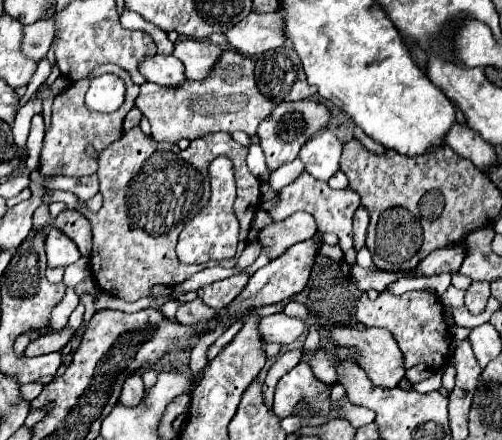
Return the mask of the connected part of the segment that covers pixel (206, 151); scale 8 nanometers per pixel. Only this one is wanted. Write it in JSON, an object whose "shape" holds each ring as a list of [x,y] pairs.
{"shape":[[[136,127],[126,131],[120,141],[108,145],[101,153],[97,153],[90,145],[86,153],[98,159],[100,193],[104,195],[104,205],[98,213],[92,213],[79,201],[76,210],[92,225],[94,247],[90,269],[102,291],[134,303],[140,297],[154,297],[154,285],[174,287],[196,271],[215,266],[215,261],[203,265],[180,263],[174,249],[186,219],[190,221],[194,211],[198,211],[208,201],[208,165],[218,155],[226,155],[234,163],[238,191],[234,213],[240,223],[240,243],[233,258],[218,261],[217,264],[221,267],[234,267],[236,259],[246,247],[246,235],[250,231],[256,207],[260,205],[260,181],[252,177],[246,167],[248,149],[232,141],[228,133],[212,133],[200,137],[192,141],[186,151],[180,151],[178,145],[156,143],[152,137],[146,137],[140,127]]]}

